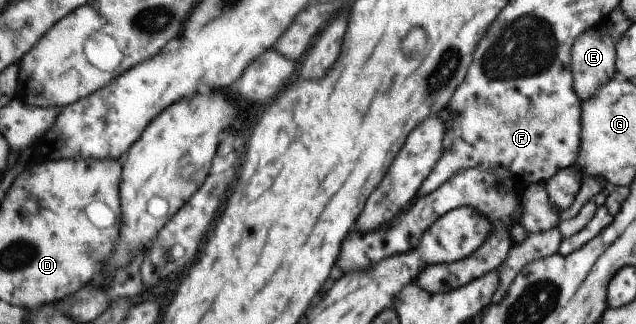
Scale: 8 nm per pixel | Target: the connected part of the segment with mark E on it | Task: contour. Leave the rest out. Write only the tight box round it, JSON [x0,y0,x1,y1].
[570,28,615,98]

